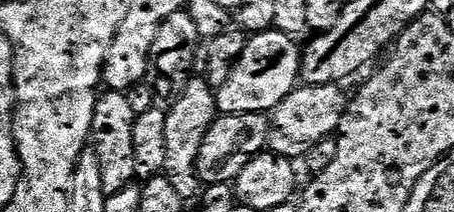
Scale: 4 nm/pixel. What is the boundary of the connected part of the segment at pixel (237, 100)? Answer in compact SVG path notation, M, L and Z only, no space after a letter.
M276 29L249 35L244 52L236 60L228 80L217 87L216 110L224 114L260 114L273 110L300 82L300 46L288 34Z

